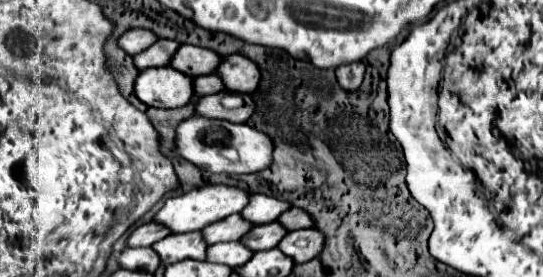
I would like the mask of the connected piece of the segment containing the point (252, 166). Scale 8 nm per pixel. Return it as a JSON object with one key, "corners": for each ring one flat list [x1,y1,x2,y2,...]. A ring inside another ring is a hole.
{"corners":[[192,116,178,126,176,150,182,158,186,158,188,162,196,164,202,170,228,172,228,174,250,174,250,172,262,172,272,164,274,140,268,134,262,134,260,130,256,130,248,124,232,124,232,122,226,122,226,120,212,120,212,118],[228,144,238,152,236,162,220,156,222,148,228,146]]}

